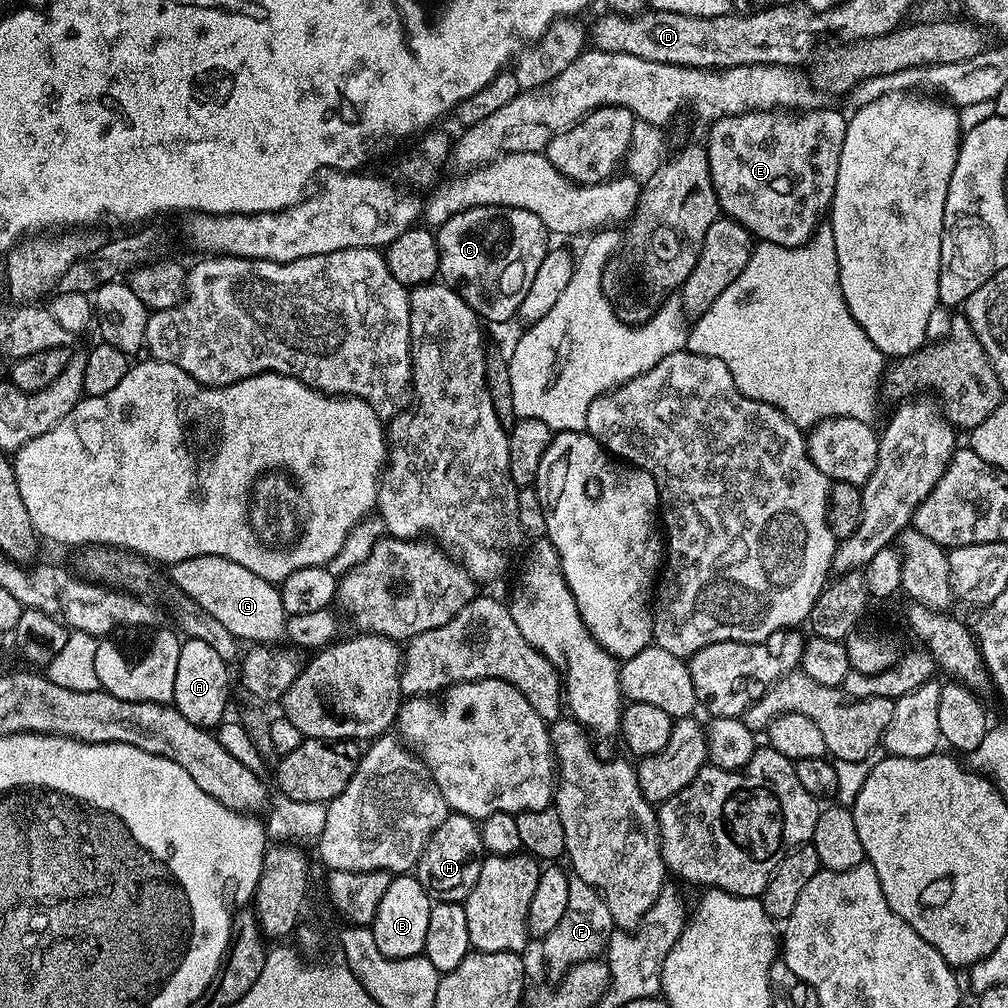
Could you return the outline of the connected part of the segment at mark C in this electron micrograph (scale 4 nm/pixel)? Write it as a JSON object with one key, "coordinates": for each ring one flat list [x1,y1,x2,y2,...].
{"coordinates":[[481,203,453,211,448,218,436,232,440,251,439,279,449,288,454,288,487,323,488,320,492,324,506,323,519,313,522,298,526,298,526,290,530,290,530,282,534,282,534,274,538,274,538,266,542,266,542,258,546,258,548,253,550,233,542,218,538,218,538,214,530,214,530,210]]}

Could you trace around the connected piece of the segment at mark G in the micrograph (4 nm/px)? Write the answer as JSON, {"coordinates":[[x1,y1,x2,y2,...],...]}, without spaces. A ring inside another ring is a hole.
{"coordinates":[[196,555,169,565,175,586,187,599,195,601,204,612,216,618,237,639,252,644,283,641,286,636,287,612,281,589,270,580,258,577,252,570,222,555]]}

